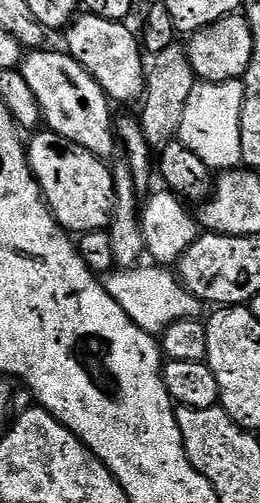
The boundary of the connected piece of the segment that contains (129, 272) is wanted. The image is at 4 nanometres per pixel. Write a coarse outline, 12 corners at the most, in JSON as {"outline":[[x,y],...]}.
{"outline":[[167,267],[105,275],[108,296],[144,332],[198,318],[199,302]]}

